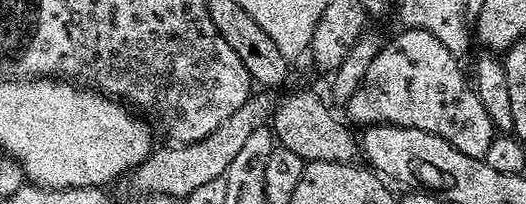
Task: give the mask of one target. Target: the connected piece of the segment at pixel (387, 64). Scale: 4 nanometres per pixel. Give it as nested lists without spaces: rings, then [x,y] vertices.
[[[404,28],[400,32],[384,44],[369,71],[365,71],[365,79],[345,103],[348,115],[359,127],[400,125],[436,133],[453,143],[457,151],[483,158],[497,130],[468,74],[463,74],[460,58],[427,30]]]

